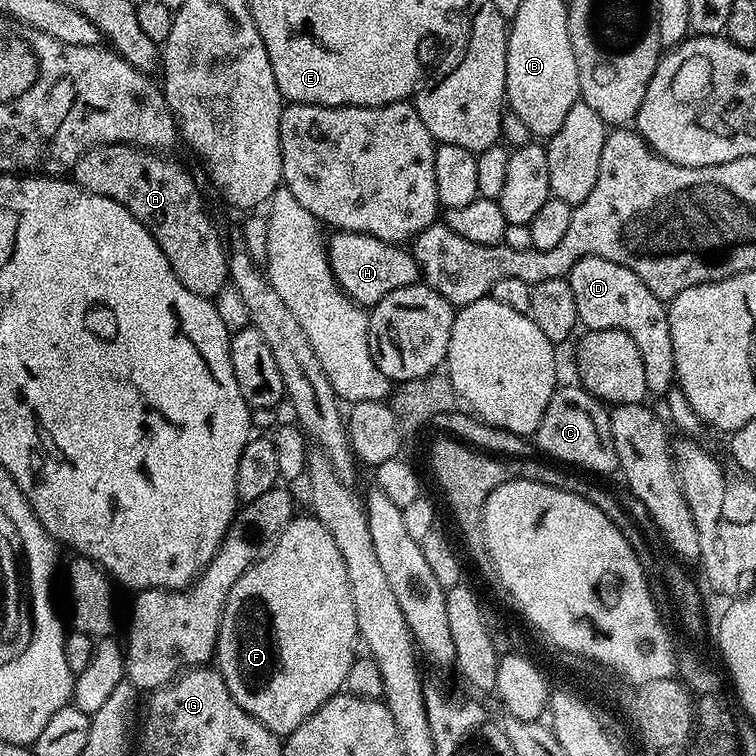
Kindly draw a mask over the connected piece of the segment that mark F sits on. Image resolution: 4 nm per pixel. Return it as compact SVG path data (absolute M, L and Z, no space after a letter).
M296 514L280 529L280 535L277 536L276 543L268 549L268 553L257 564L252 564L250 570L246 570L246 574L238 578L238 582L234 582L234 590L230 590L226 610L222 614L214 660L221 678L226 682L238 706L258 718L262 726L266 726L277 736L287 738L294 730L298 730L298 726L302 726L302 722L306 722L306 718L310 718L310 714L314 714L314 710L318 710L330 697L337 695L344 688L346 674L350 674L350 666L358 655L359 638L358 618L354 614L354 598L350 598L350 582L346 578L346 562L342 562L342 550L334 546L334 537L330 535L330 530L326 530L326 526L322 526L322 522L318 522L315 516Z

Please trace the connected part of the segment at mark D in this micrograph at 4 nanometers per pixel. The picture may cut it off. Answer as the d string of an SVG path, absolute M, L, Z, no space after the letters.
M587 256L569 270L567 280L574 290L574 303L578 306L580 324L588 330L622 330L634 338L638 354L642 354L642 367L646 369L646 386L654 397L667 397L676 384L674 342L670 342L670 322L665 301L650 294L646 282L606 258Z

